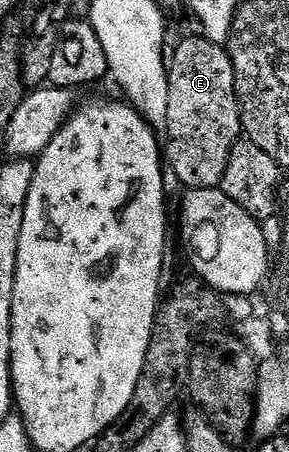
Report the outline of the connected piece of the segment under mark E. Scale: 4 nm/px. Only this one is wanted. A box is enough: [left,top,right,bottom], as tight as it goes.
[164,34,243,188]

